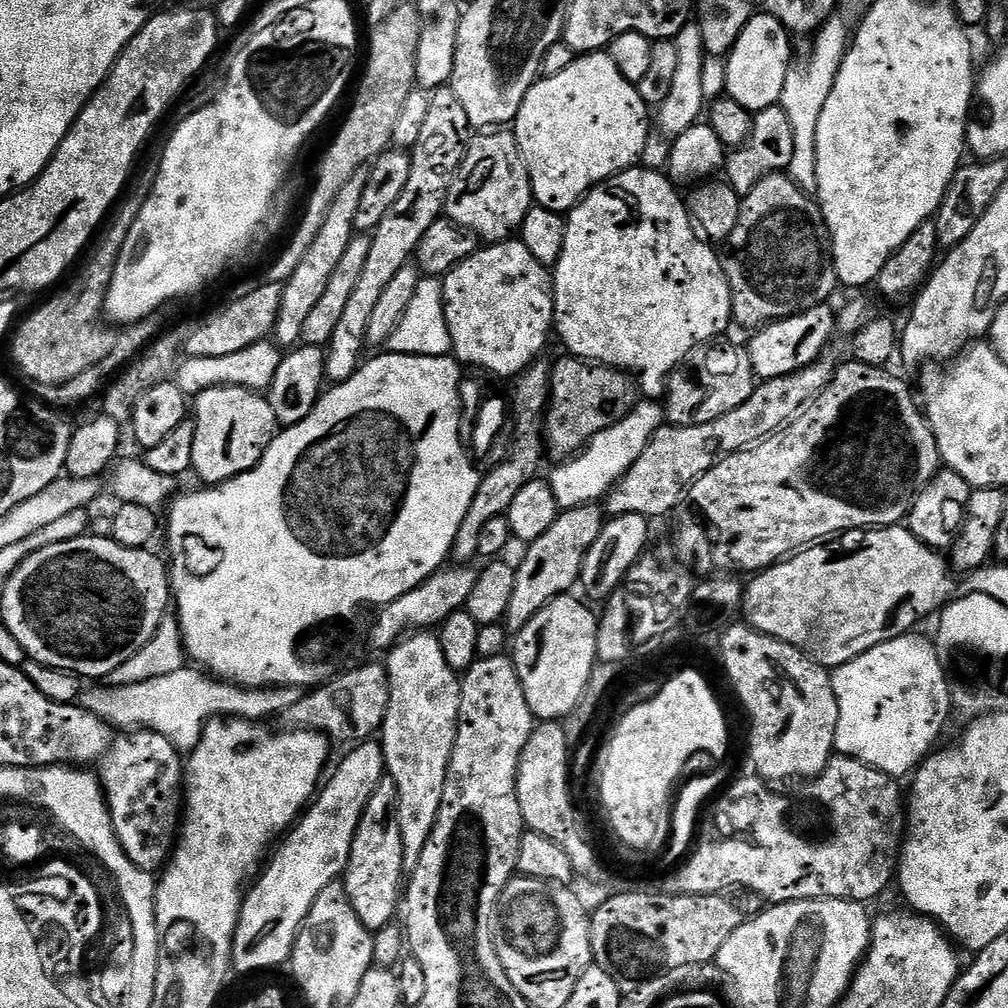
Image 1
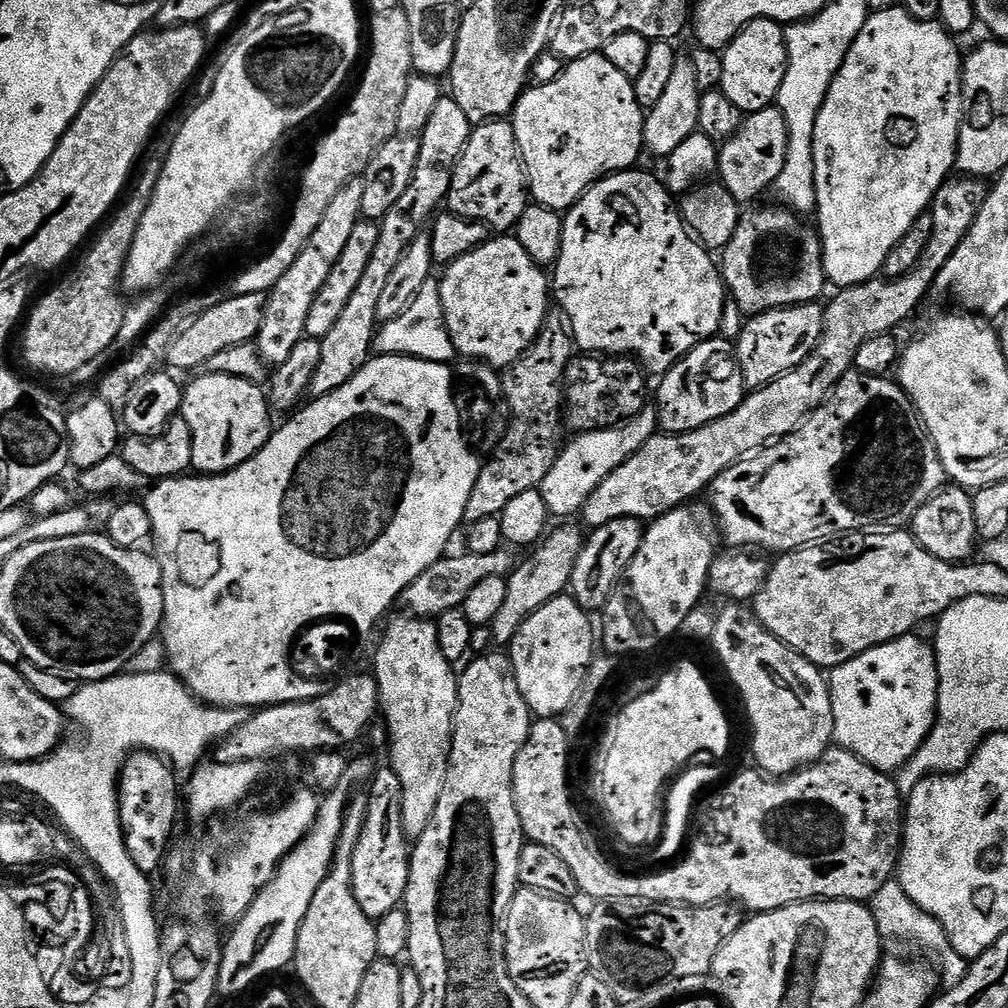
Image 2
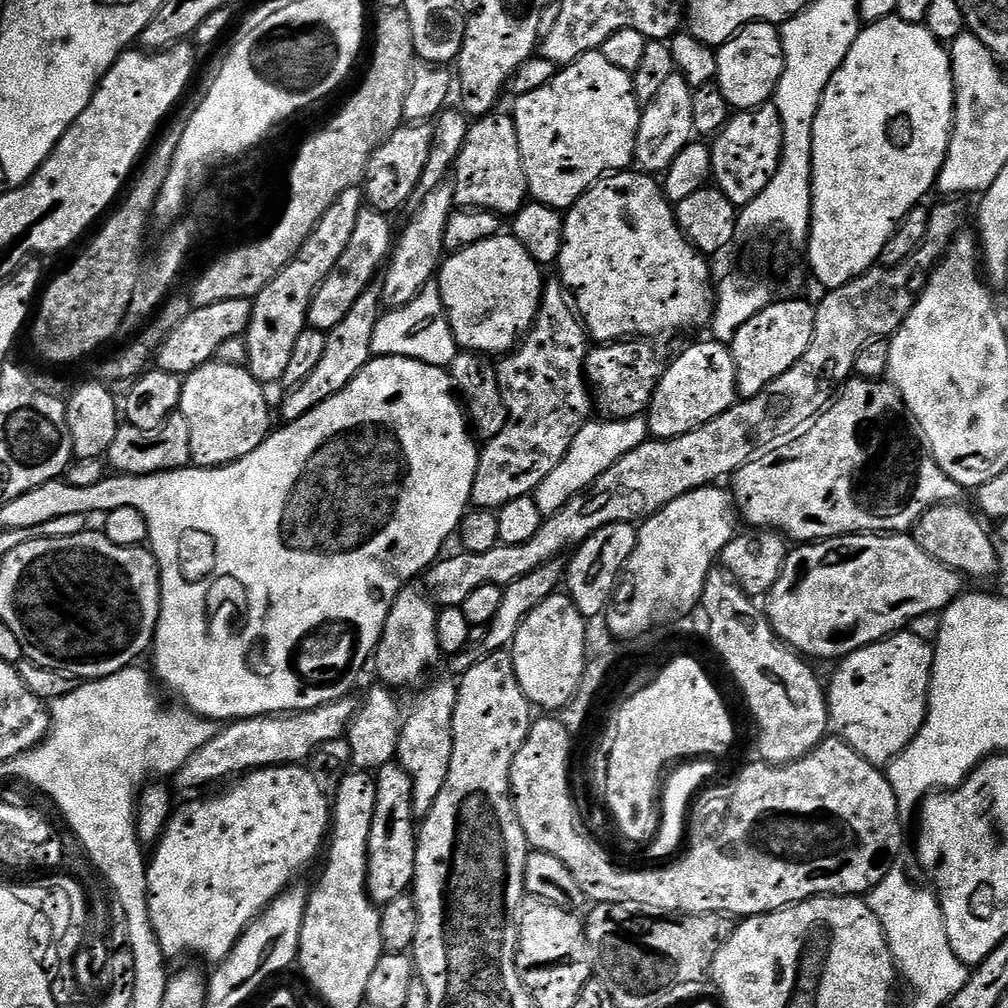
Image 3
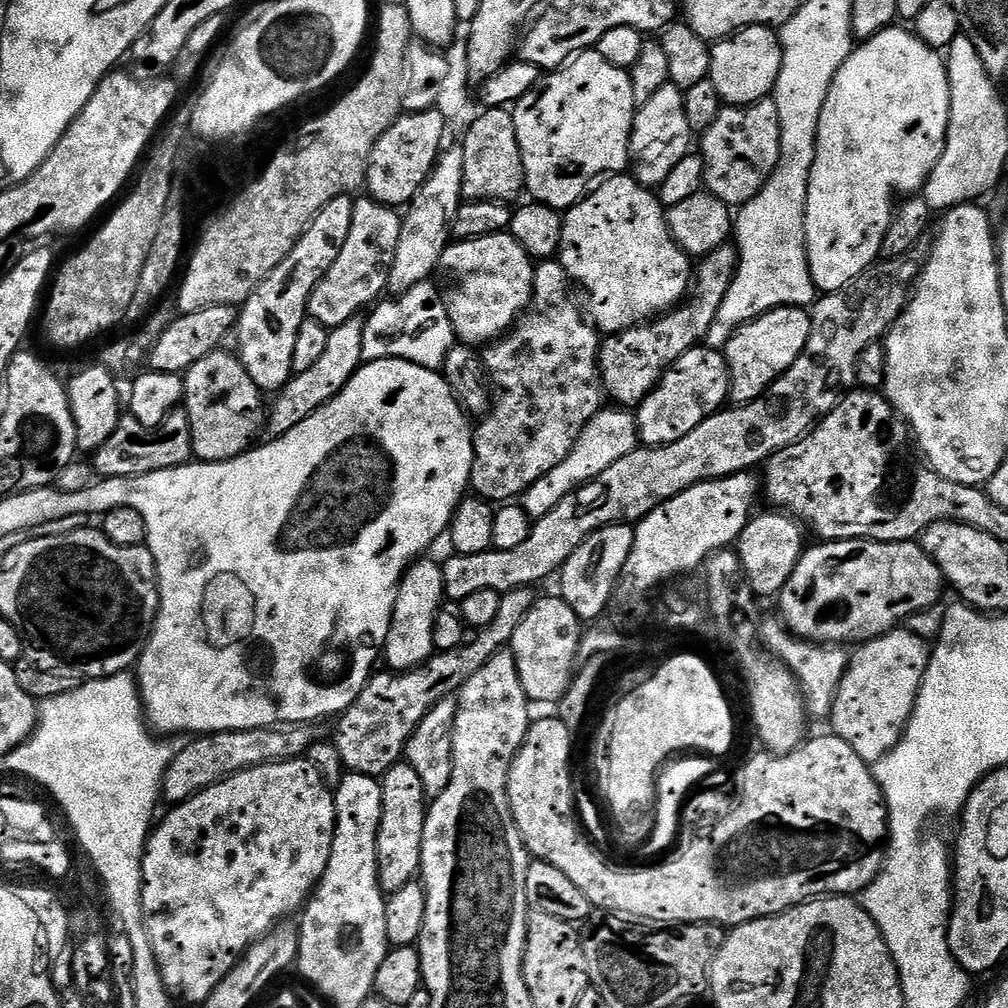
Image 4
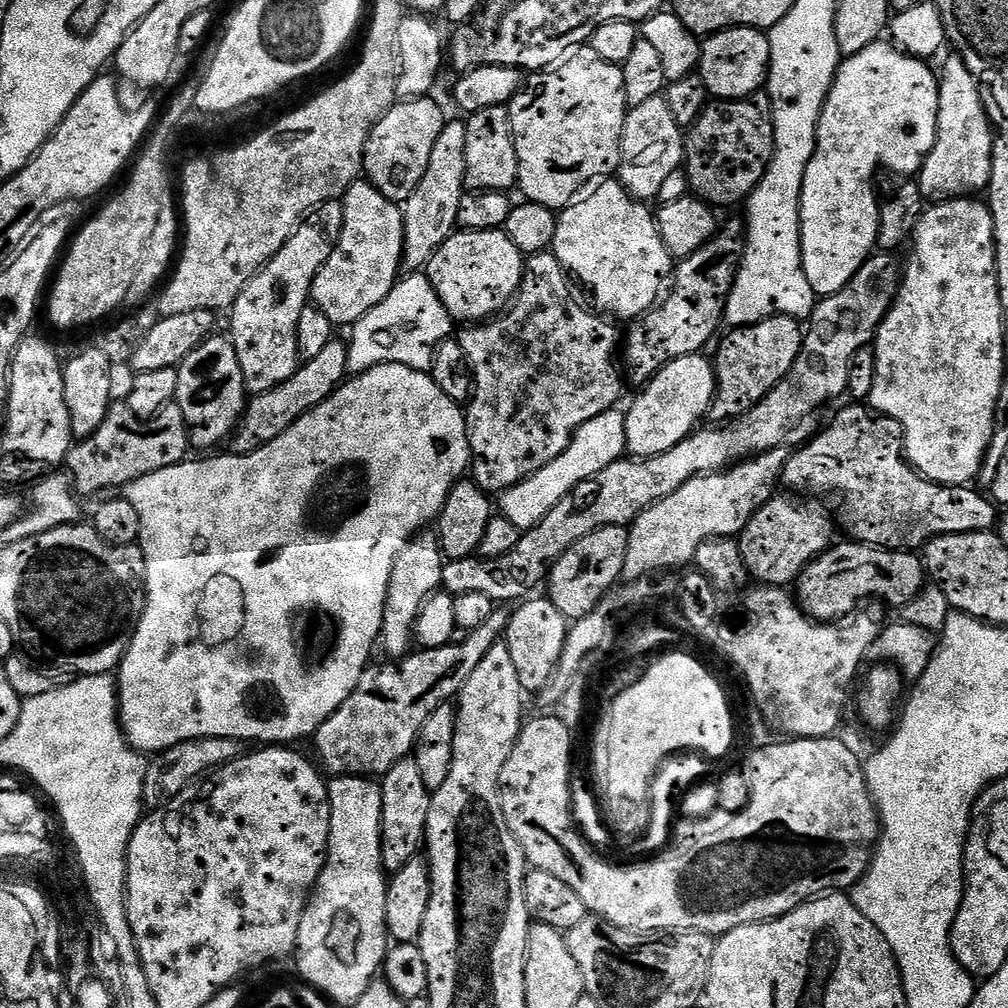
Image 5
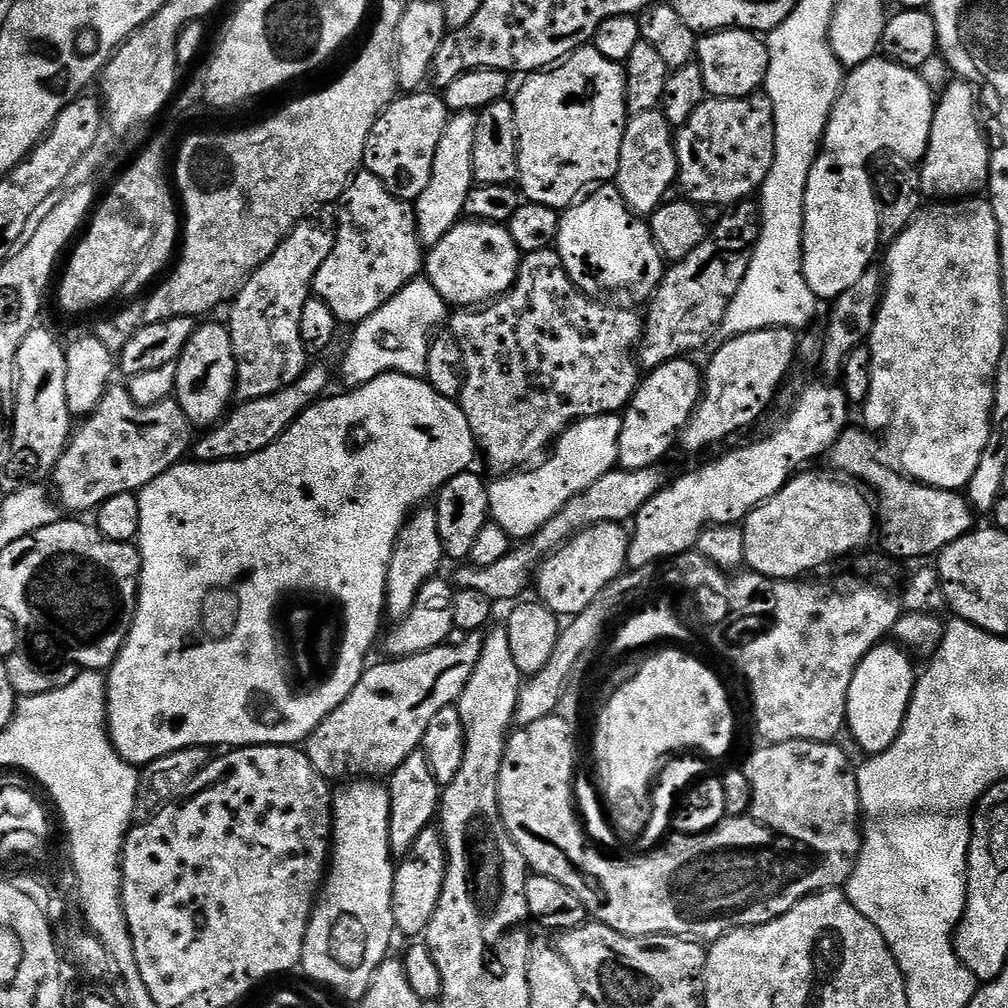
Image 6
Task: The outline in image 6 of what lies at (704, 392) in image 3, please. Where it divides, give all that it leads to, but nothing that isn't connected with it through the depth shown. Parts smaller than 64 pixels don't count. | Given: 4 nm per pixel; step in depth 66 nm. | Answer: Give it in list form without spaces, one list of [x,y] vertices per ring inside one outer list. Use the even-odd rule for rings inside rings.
[[[691,359],[671,360],[651,369],[636,385],[636,392],[623,409],[620,421],[622,430],[618,434],[619,467],[626,470],[654,468],[668,452],[683,430],[684,424],[696,411],[696,403],[702,395],[702,372],[691,364]]]

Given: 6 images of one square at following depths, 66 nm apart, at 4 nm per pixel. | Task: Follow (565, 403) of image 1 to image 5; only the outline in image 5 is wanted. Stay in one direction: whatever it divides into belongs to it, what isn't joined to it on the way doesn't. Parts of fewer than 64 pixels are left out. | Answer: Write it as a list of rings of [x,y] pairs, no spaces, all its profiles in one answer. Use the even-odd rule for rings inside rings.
[[[743,219],[732,220],[728,225],[721,227],[715,236],[712,236],[706,245],[702,245],[696,253],[681,259],[674,268],[674,279],[670,288],[673,292],[668,297],[665,295],[654,307],[645,312],[643,316],[631,321],[627,325],[628,333],[622,336],[622,368],[627,379],[633,380],[636,386],[643,386],[654,379],[664,367],[674,358],[695,356],[705,351],[704,347],[717,339],[716,331],[720,324],[725,323],[724,311],[728,305],[728,295],[738,278],[740,263],[744,257],[746,243],[746,224]]]

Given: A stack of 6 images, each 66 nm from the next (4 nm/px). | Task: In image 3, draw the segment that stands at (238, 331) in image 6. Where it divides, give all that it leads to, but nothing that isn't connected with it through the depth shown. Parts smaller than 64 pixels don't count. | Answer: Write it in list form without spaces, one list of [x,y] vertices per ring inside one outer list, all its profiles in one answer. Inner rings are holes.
[[[360,188],[346,190],[322,214],[318,226],[306,238],[306,242],[298,250],[298,254],[286,267],[261,290],[252,300],[252,317],[246,333],[248,357],[246,367],[252,377],[265,386],[279,385],[286,374],[286,366],[298,342],[298,334],[302,334],[308,322],[308,307],[322,282],[338,266],[338,258],[350,243],[354,226],[358,223],[358,214],[366,207],[366,197]]]

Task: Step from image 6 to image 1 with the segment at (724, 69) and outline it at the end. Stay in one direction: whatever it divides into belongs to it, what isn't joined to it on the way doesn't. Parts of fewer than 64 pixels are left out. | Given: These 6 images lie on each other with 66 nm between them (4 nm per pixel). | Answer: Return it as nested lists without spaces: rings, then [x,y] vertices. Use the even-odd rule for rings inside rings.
[[[764,10],[761,13],[761,16],[752,16],[749,20],[747,17],[743,21],[738,38],[726,56],[724,91],[727,99],[738,102],[738,106],[746,106],[746,110],[753,114],[779,104],[782,86],[786,86],[786,74],[794,67],[793,37],[788,27],[771,12]]]

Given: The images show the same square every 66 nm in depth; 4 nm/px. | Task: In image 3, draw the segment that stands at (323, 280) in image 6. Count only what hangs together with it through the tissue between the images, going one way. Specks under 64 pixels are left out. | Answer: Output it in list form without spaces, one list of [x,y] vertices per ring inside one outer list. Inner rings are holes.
[[[371,206],[361,210],[350,243],[346,245],[342,258],[338,258],[338,266],[330,270],[326,282],[318,286],[310,302],[307,327],[328,333],[331,328],[338,326],[338,322],[346,318],[350,306],[354,306],[354,302],[358,302],[358,298],[362,298],[365,290],[381,275],[394,251],[394,232],[392,236],[392,224],[388,220],[391,219],[385,213],[378,212]]]

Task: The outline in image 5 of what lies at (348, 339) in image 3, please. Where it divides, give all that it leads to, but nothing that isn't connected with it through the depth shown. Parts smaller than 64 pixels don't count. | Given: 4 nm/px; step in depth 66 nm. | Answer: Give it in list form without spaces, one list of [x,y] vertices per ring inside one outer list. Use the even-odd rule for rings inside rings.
[[[333,338],[315,358],[303,361],[289,380],[274,386],[274,390],[269,392],[255,393],[247,401],[244,414],[230,440],[231,451],[237,456],[245,456],[274,442],[274,438],[294,426],[298,418],[302,418],[326,398],[333,396],[336,389],[345,383],[348,375],[348,345],[343,339],[340,341],[340,338]]]

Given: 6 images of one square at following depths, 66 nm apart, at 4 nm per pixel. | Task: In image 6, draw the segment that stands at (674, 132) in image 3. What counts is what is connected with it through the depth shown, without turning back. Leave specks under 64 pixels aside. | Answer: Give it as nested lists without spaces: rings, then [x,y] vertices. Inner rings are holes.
[[[657,110],[631,117],[622,138],[620,161],[614,181],[622,198],[628,203],[628,209],[641,218],[650,217],[665,203],[667,192],[674,188],[677,180],[674,129],[668,125],[664,115]]]

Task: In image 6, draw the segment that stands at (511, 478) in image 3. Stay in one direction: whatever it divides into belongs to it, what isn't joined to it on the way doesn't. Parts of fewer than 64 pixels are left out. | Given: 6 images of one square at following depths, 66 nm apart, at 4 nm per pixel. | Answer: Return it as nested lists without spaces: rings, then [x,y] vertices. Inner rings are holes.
[[[555,247],[537,252],[529,252],[521,259],[520,269],[516,275],[516,281],[512,289],[491,301],[487,306],[479,310],[456,310],[451,313],[450,335],[458,342],[462,350],[462,362],[464,363],[464,385],[458,397],[460,408],[466,414],[466,422],[470,422],[470,430],[476,439],[477,449],[482,453],[482,460],[488,463],[492,474],[512,474],[533,462],[539,461],[555,445],[561,433],[578,420],[585,420],[591,416],[611,416],[619,413],[636,392],[636,385],[642,379],[641,369],[634,353],[637,351],[640,338],[644,334],[644,316],[636,313],[632,308],[615,308],[612,304],[599,304],[592,300],[591,295],[580,291],[578,285],[568,277],[564,263]]]

